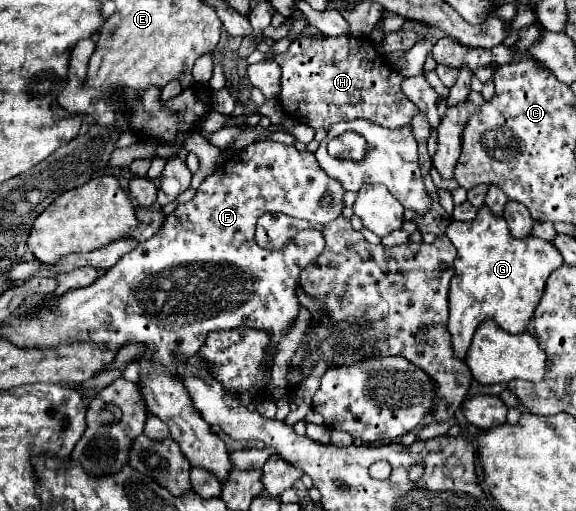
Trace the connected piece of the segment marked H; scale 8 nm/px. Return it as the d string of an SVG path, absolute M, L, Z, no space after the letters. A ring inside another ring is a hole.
M351 35L297 39L275 61L281 67L281 91L277 99L283 111L313 129L329 129L333 123L353 119L367 119L389 129L405 127L419 113L401 91L405 77L391 69L369 39Z

